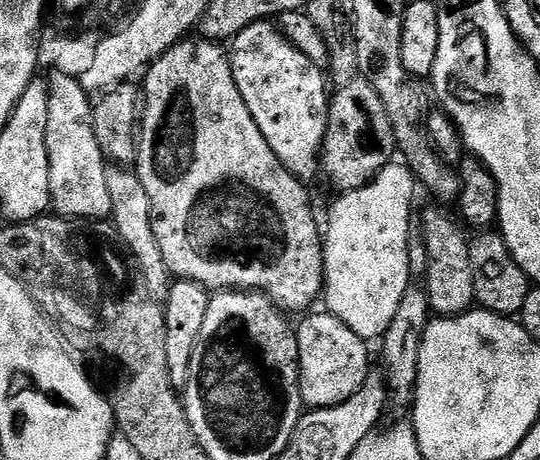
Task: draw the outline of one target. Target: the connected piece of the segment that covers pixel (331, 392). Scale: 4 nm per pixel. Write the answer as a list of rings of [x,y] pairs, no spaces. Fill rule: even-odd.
[[[321,313],[305,314],[296,332],[296,357],[298,360],[298,391],[301,396],[321,395],[323,402],[335,405],[349,399],[366,381],[370,373],[368,367],[368,347],[365,340],[358,337],[341,319]]]

